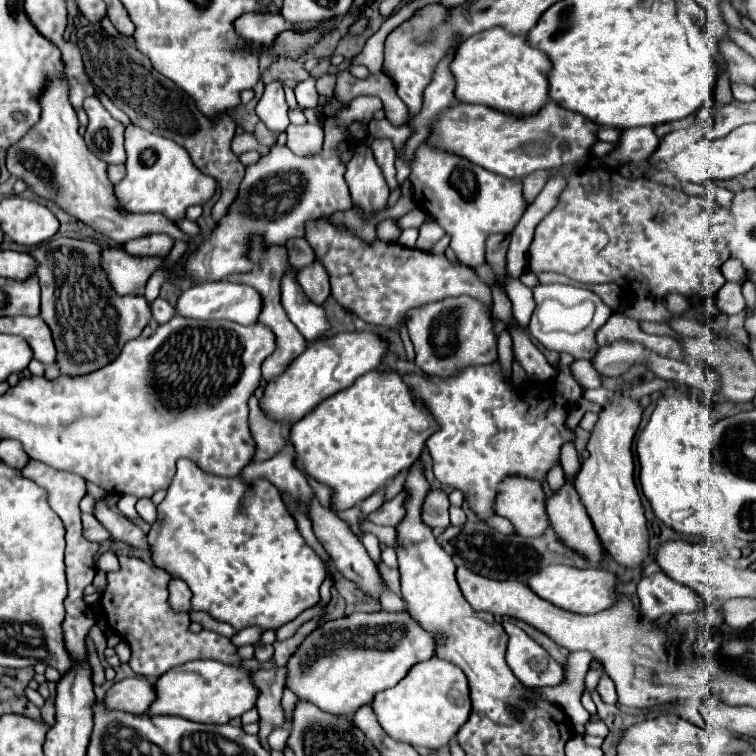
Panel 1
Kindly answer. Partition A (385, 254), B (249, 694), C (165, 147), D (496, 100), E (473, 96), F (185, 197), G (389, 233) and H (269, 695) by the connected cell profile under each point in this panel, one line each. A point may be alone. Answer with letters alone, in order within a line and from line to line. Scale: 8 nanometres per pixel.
A
B
C F
D E
G
H

